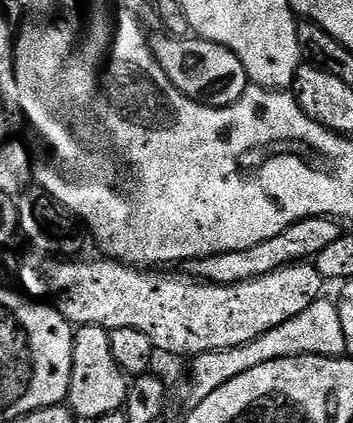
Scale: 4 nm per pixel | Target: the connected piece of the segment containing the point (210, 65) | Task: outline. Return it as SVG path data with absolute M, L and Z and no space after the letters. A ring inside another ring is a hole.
M161 33L152 40L151 46L154 57L175 89L205 107L229 107L237 103L251 85L249 75L243 69L243 61L239 61L239 57L223 45L215 45L200 37L173 38Z

